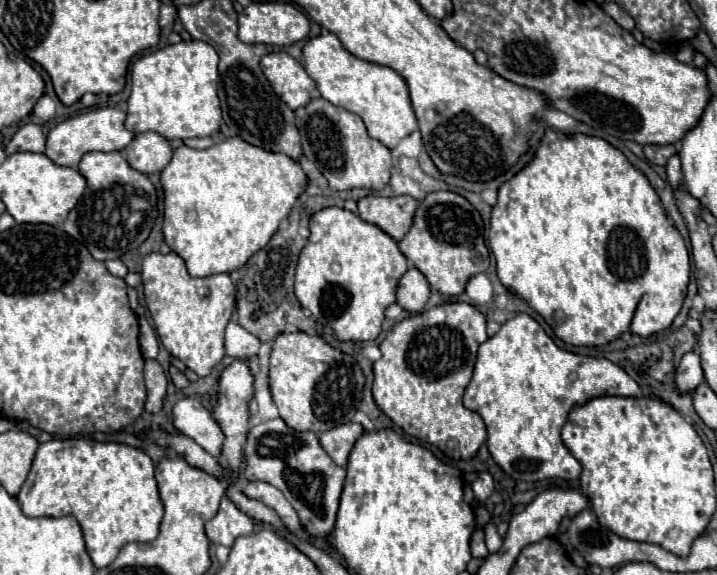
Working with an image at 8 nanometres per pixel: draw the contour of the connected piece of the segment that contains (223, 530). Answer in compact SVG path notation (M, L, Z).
M221 500L217 516L205 522L205 534L211 542L231 546L235 538L251 534L253 520L245 516L231 500Z

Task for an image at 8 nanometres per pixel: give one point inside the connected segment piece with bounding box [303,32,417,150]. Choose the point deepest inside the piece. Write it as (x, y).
(379, 95)

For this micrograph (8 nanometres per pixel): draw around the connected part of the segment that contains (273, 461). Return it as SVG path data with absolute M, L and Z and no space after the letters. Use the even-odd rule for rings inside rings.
M281 418L257 422L249 428L245 442L247 480L263 480L277 486L283 496L297 510L303 528L317 538L325 538L333 532L335 514L339 508L339 496L343 492L345 468L337 466L321 448L317 434L297 432L289 428Z

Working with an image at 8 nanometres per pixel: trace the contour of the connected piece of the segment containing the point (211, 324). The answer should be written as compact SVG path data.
M151 252L143 258L143 286L147 308L157 334L171 356L179 358L197 376L207 376L225 356L225 326L235 310L235 284L229 274L193 278L175 252Z

